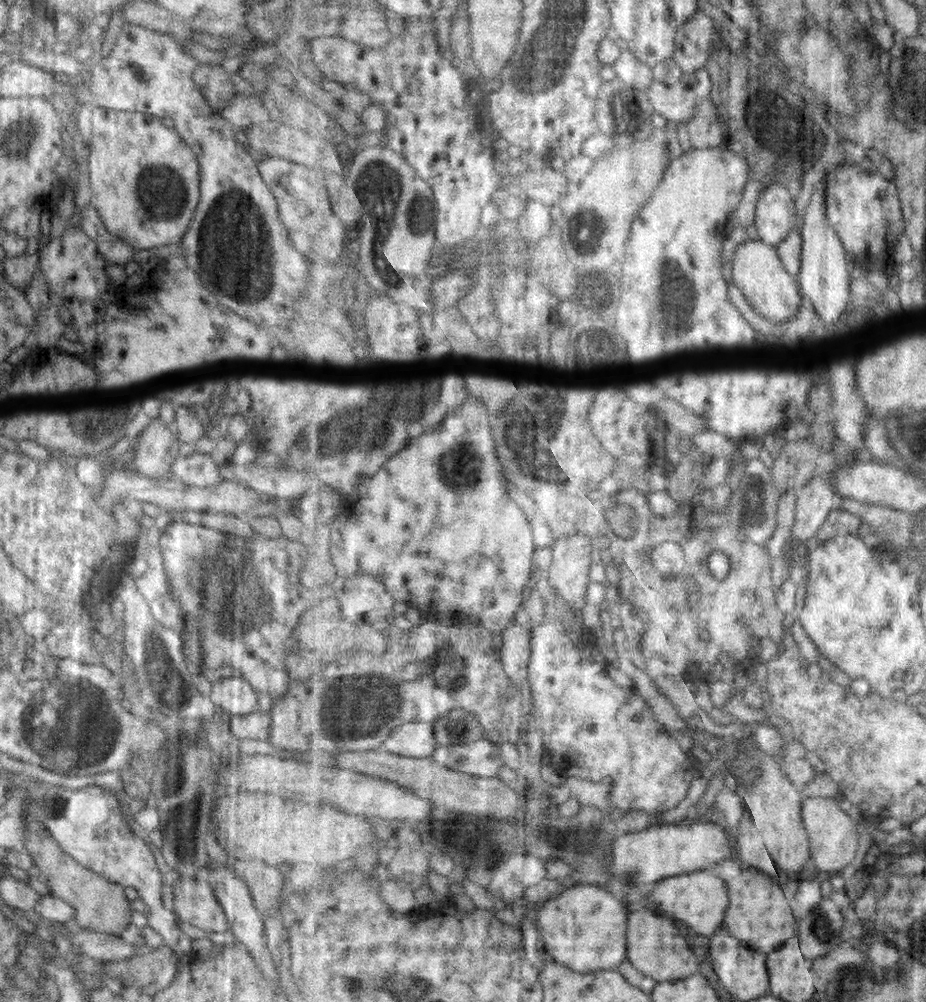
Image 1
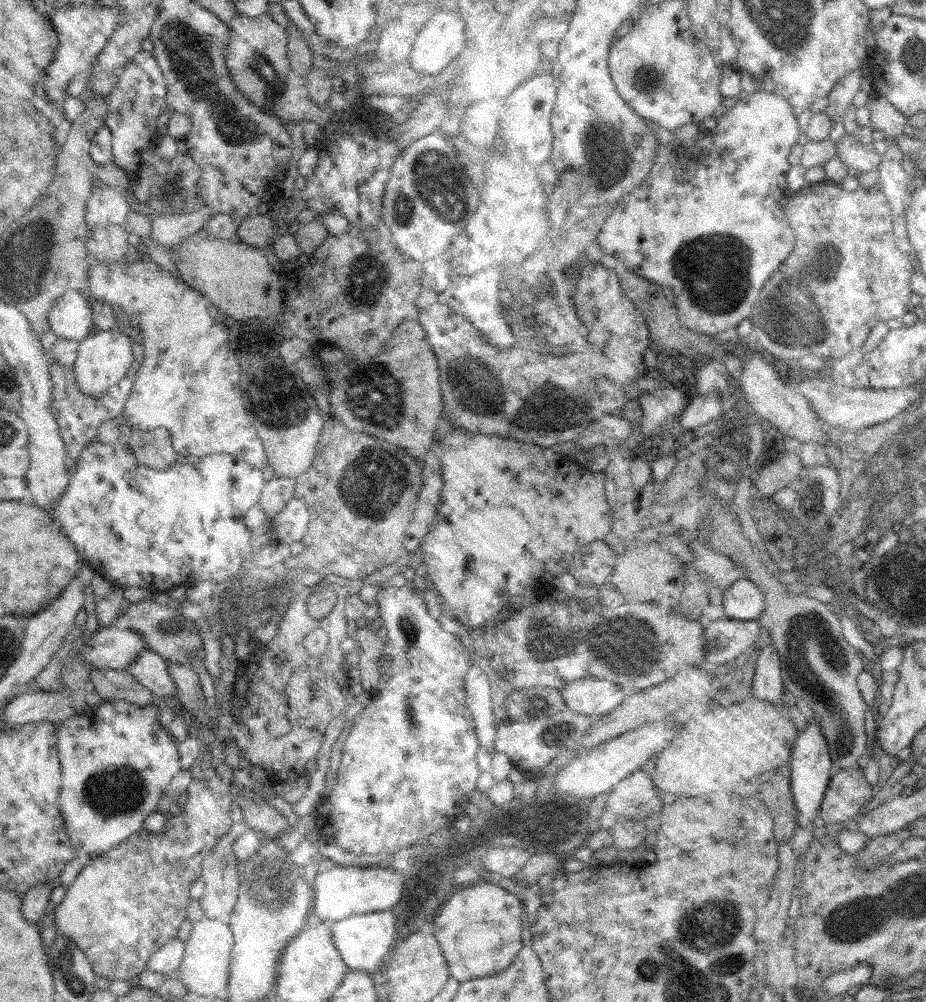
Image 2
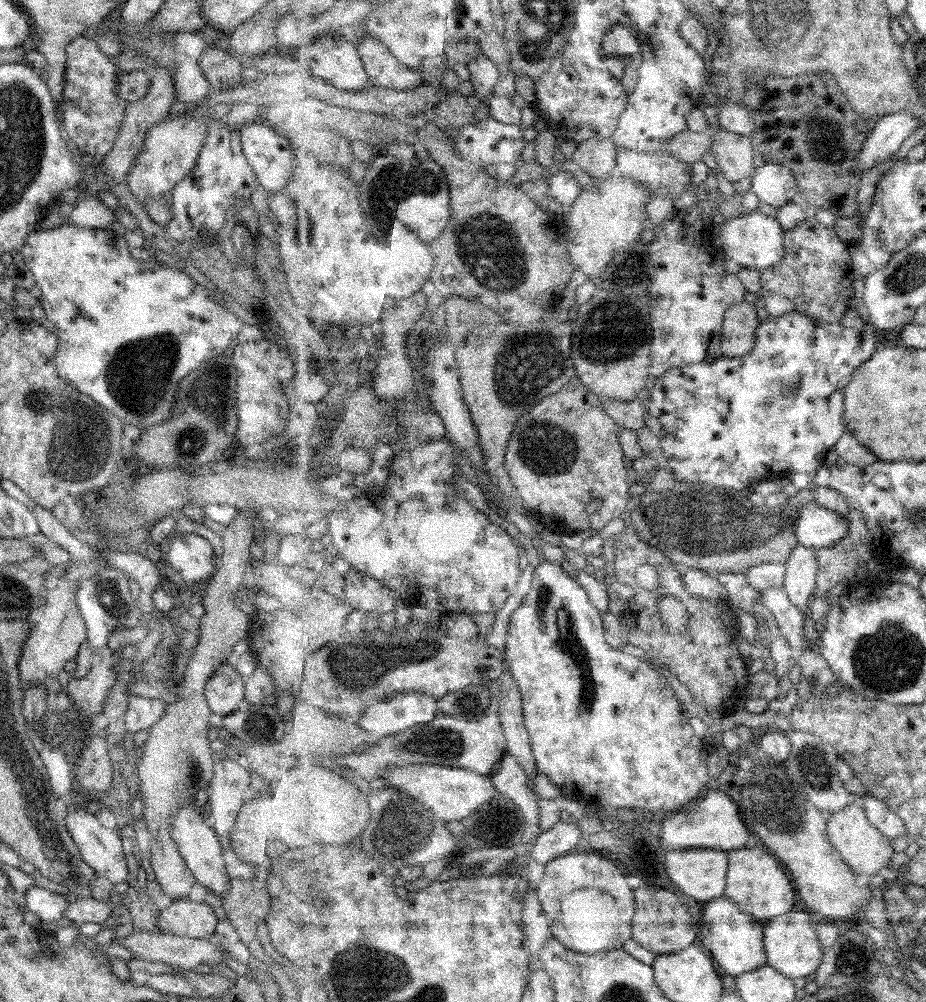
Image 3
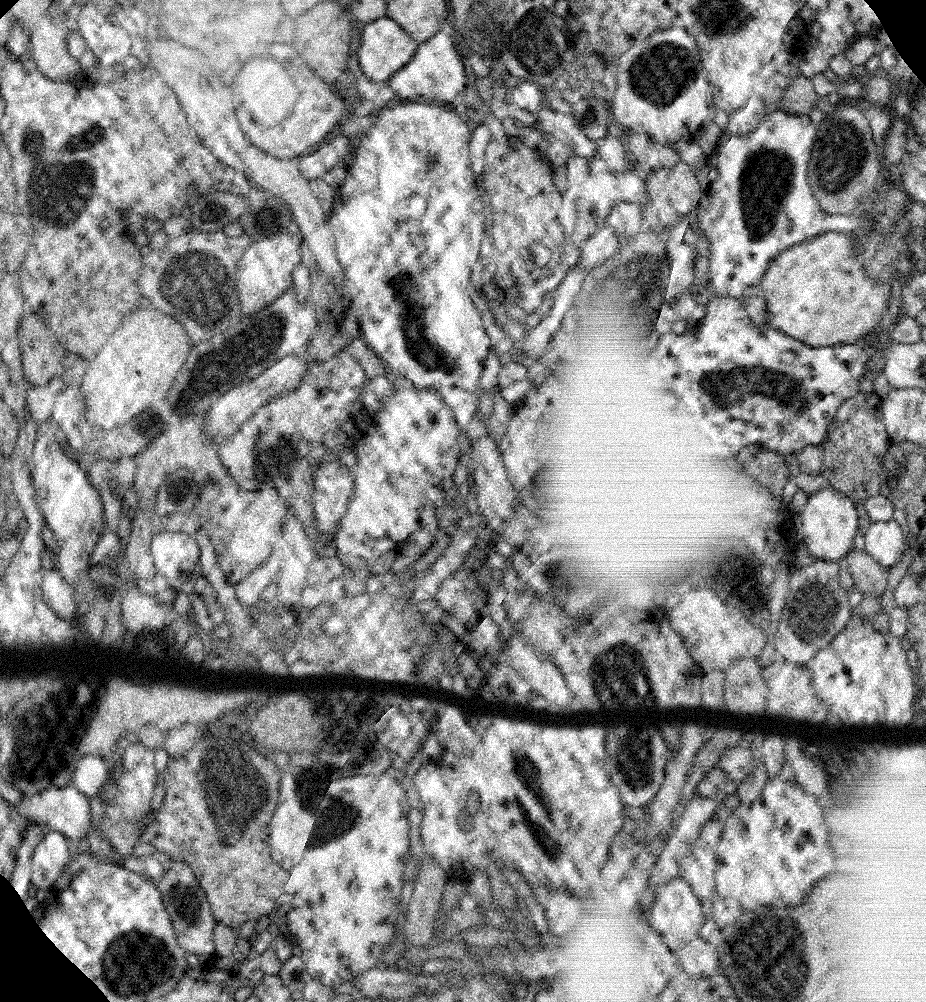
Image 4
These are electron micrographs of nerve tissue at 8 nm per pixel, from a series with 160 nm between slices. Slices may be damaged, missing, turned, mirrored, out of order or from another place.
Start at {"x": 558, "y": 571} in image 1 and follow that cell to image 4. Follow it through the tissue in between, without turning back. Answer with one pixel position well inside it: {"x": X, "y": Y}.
{"x": 409, "y": 225}

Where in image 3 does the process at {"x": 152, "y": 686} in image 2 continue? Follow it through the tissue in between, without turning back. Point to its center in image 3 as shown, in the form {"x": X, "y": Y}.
{"x": 802, "y": 569}

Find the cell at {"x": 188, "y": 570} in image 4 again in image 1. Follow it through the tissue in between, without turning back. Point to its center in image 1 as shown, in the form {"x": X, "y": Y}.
{"x": 235, "y": 696}

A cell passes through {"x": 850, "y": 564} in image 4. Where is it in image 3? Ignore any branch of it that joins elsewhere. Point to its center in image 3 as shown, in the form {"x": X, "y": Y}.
{"x": 735, "y": 154}

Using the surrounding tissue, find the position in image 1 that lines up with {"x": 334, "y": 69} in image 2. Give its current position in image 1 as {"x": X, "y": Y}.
{"x": 443, "y": 49}

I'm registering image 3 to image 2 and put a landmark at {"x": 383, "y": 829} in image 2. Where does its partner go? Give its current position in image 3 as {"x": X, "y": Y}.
{"x": 643, "y": 775}

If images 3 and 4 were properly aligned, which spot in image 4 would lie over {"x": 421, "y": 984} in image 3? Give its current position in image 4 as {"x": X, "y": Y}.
{"x": 100, "y": 157}

